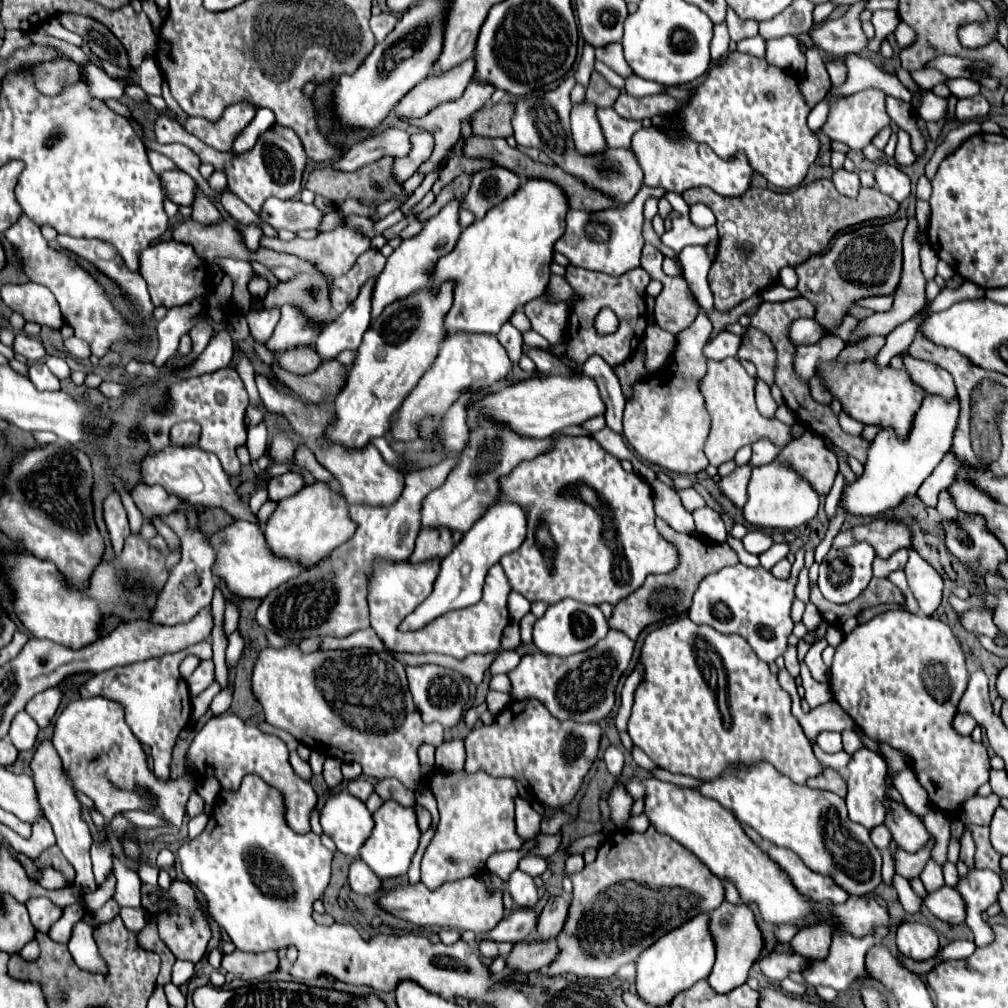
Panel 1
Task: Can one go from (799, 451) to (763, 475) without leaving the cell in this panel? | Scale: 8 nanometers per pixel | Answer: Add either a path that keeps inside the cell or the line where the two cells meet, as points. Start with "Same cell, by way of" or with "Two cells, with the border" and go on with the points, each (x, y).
Two cells, with the border (778, 459), (788, 462), (789, 466), (796, 469), (807, 480), (810, 480), (813, 488), (821, 497)

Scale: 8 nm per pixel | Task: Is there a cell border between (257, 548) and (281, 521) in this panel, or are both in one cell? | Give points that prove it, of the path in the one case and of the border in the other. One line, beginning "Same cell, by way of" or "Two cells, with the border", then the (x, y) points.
Two cells, with the border (263, 532), (269, 548), (277, 556), (288, 557), (288, 559), (302, 562), (323, 560)

